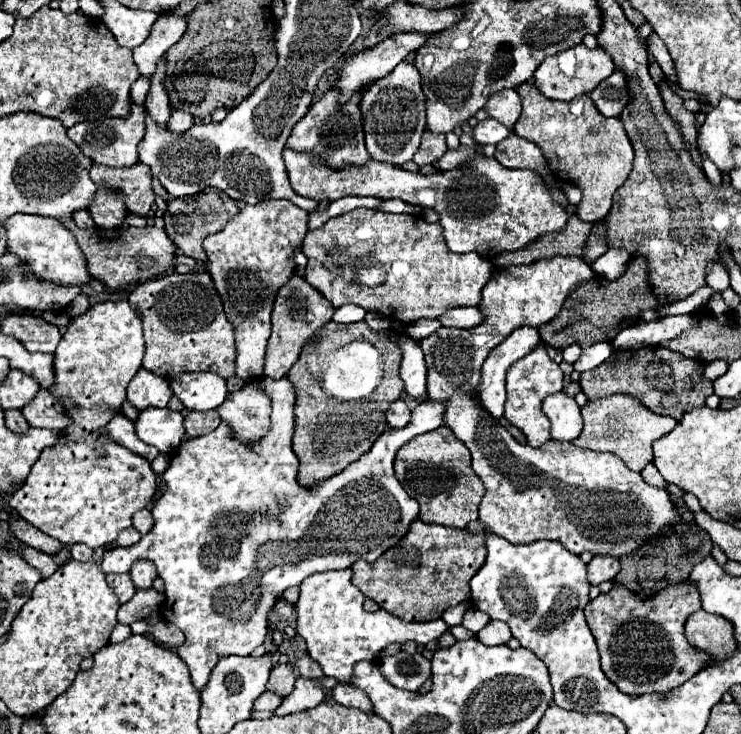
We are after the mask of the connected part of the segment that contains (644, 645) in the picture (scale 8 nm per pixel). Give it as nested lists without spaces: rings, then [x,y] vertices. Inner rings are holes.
[[[686,581],[672,585],[650,599],[634,597],[632,593],[626,593],[622,585],[614,585],[608,593],[600,593],[584,607],[584,615],[596,637],[606,677],[630,697],[666,693],[686,683],[712,661],[708,653],[690,645],[684,635],[686,619],[698,609],[698,589],[686,585]]]

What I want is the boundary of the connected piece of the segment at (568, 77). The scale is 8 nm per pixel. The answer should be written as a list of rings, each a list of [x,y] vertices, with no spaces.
[[[576,45],[574,49],[566,49],[562,53],[546,57],[538,69],[534,71],[534,87],[552,101],[572,101],[574,97],[586,95],[596,89],[600,81],[614,73],[614,61],[606,57],[606,51],[600,49],[586,49],[586,45]]]

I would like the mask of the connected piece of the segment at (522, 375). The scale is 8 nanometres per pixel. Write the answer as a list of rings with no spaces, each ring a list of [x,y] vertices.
[[[538,343],[538,347],[534,351],[530,351],[526,357],[518,359],[516,363],[512,363],[512,367],[508,369],[508,375],[506,375],[508,399],[506,399],[504,415],[512,425],[516,425],[526,435],[528,445],[540,447],[542,443],[546,443],[550,439],[550,421],[542,413],[542,401],[550,393],[560,391],[562,387],[564,387],[564,373],[558,367],[558,363],[554,363],[550,359],[544,343]]]

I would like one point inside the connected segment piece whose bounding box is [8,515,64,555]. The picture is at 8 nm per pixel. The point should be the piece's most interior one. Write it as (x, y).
(22, 529)

